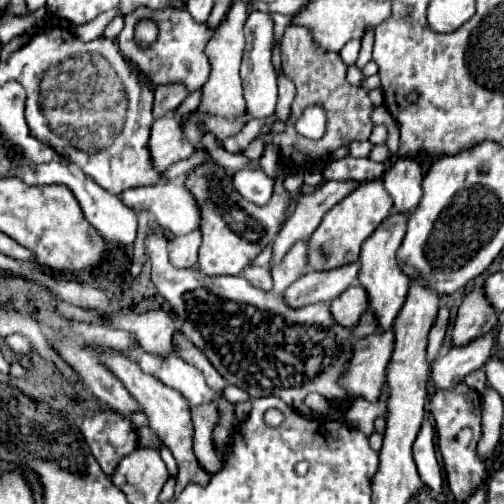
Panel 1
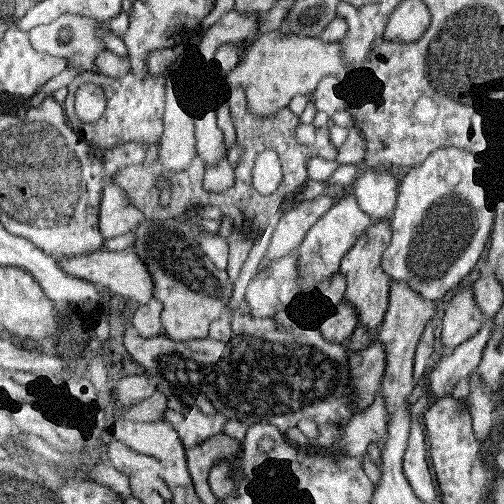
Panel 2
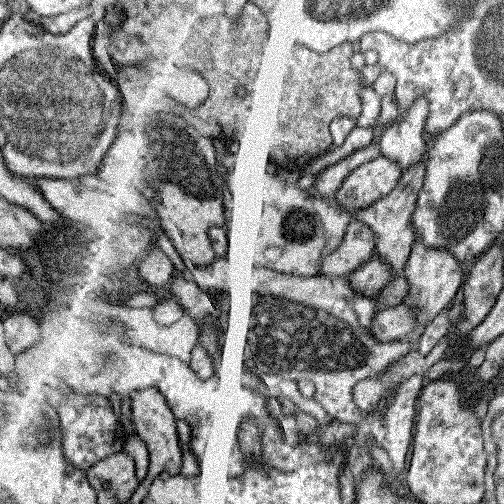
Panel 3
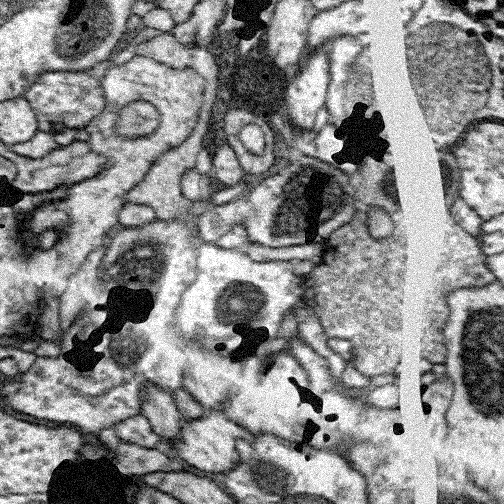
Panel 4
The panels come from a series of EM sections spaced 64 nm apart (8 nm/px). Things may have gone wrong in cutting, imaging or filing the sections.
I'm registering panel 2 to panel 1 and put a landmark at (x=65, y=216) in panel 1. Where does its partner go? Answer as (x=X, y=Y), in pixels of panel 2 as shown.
(x=27, y=292)

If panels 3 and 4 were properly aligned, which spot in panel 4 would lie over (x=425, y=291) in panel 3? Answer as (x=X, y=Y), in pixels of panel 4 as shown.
(x=187, y=427)

